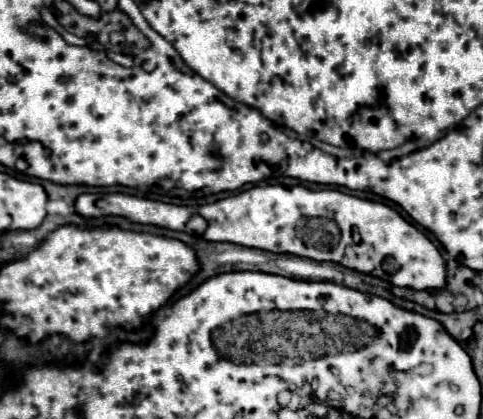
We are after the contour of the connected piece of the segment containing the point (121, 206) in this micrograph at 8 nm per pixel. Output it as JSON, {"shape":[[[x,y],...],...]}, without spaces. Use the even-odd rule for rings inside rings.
{"shape":[[[253,186],[239,194],[227,196],[216,202],[196,208],[165,204],[149,198],[139,198],[131,194],[109,194],[109,208],[97,208],[95,194],[79,194],[75,200],[75,210],[81,216],[127,216],[139,224],[155,224],[169,230],[185,230],[185,224],[193,214],[203,216],[209,226],[205,230],[205,240],[211,242],[233,242],[249,248],[259,248],[267,252],[287,252],[311,260],[337,262],[345,268],[353,268],[371,276],[389,280],[395,286],[407,286],[413,290],[443,288],[445,286],[445,262],[433,242],[409,224],[397,210],[383,202],[371,202],[357,196],[343,194],[339,190],[309,190],[305,186]],[[301,218],[327,218],[337,222],[341,230],[341,240],[333,248],[321,248],[317,242],[305,242],[297,236],[297,222]]]}

